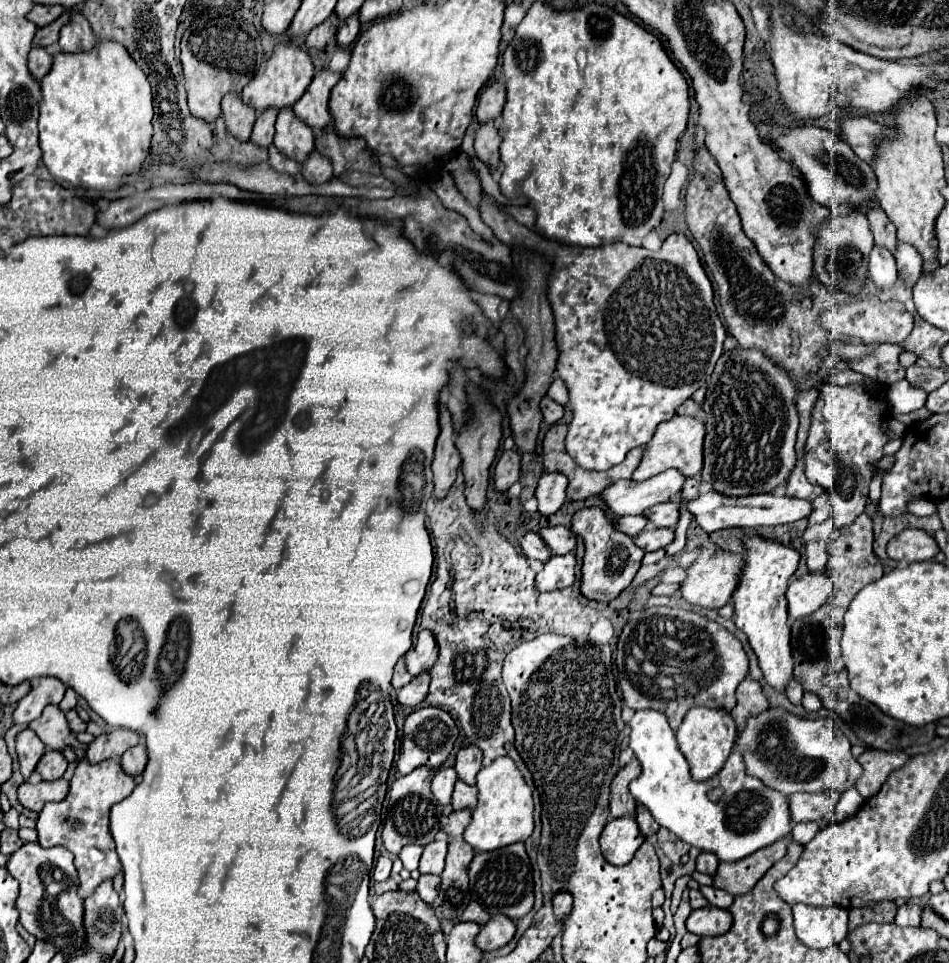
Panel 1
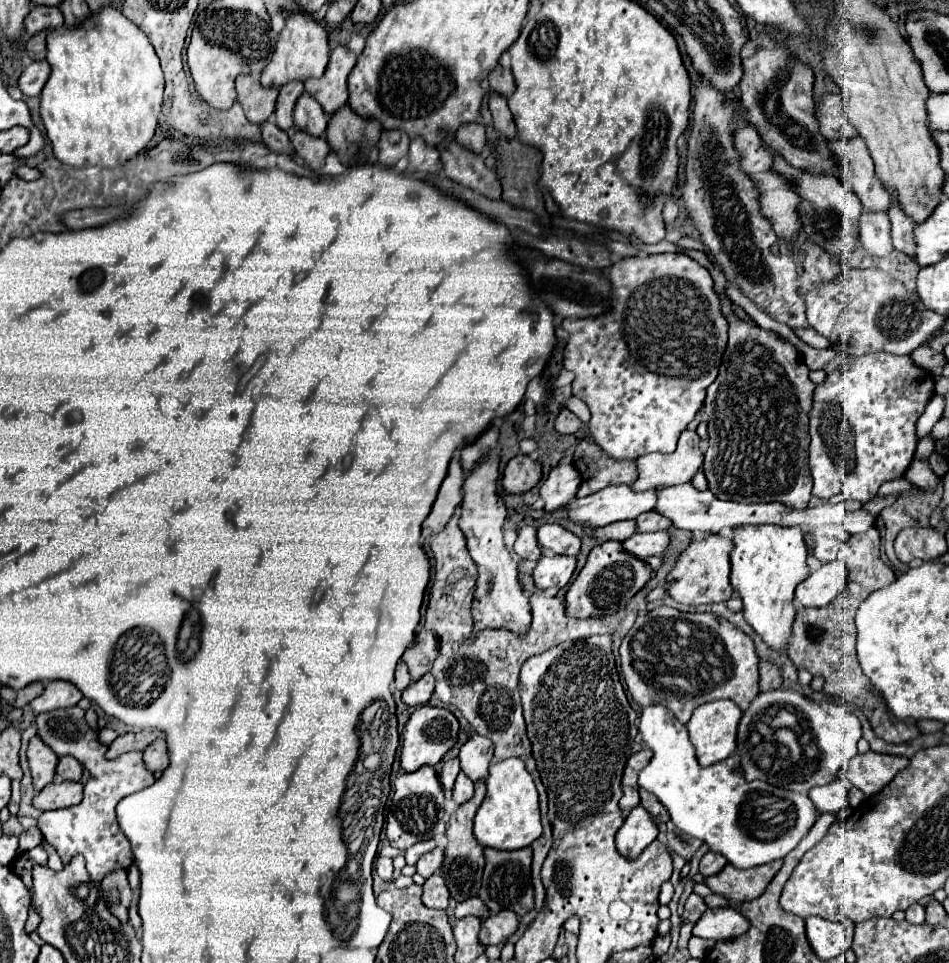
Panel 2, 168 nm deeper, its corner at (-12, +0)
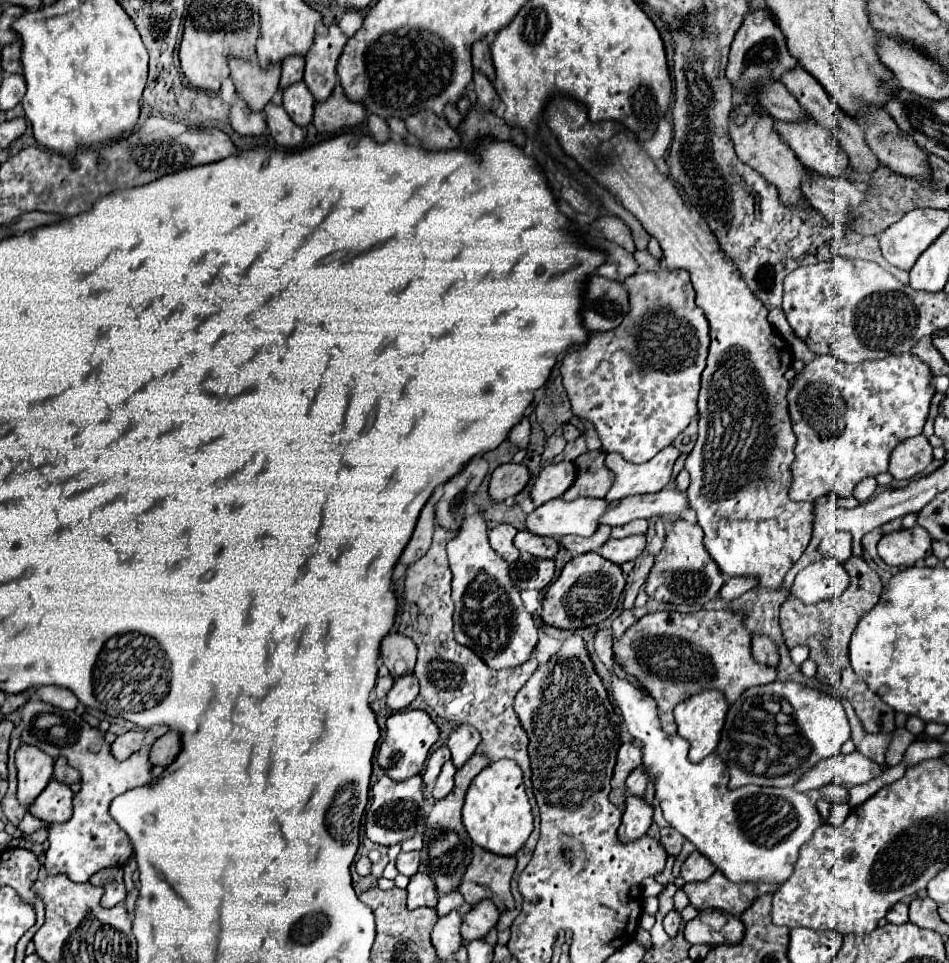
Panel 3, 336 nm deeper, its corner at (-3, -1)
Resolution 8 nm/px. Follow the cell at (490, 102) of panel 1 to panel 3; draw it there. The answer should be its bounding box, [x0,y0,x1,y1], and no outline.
[472,38,494,80]

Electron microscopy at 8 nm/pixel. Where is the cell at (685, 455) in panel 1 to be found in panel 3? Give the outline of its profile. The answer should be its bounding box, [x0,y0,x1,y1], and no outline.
[604,446,678,502]

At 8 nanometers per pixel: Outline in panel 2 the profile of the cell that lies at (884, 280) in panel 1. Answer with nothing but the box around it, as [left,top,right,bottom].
[861,213,895,257]

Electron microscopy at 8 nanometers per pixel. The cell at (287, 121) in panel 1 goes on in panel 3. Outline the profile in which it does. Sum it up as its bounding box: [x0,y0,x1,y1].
[282,82,314,128]

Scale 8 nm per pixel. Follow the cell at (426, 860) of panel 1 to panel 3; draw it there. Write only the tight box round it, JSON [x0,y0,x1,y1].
[396,852,420,876]

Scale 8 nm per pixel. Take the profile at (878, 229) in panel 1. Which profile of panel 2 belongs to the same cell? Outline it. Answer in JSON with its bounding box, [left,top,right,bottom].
[829,137,891,213]

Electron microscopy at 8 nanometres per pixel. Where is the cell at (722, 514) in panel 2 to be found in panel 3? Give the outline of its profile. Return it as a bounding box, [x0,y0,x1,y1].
[598,488,688,526]

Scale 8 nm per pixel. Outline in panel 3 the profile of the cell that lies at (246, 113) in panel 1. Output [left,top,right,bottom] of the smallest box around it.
[230,58,280,112]

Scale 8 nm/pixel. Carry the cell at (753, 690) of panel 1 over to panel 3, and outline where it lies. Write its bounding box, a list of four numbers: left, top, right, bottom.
[752,634,778,666]

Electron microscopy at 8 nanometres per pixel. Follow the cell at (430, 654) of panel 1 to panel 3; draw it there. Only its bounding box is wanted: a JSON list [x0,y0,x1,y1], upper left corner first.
[380,632,416,680]

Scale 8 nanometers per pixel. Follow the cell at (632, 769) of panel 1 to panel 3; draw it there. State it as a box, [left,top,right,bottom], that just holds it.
[610,742,642,806]

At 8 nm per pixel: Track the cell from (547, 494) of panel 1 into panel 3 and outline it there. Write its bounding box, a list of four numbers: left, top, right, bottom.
[530,462,576,506]

